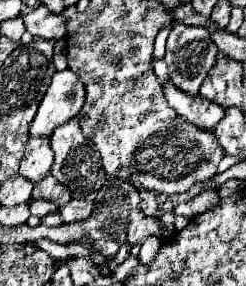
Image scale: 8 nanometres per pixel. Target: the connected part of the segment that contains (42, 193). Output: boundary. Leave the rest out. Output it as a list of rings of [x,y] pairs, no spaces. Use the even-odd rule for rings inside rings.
[[[47,173],[47,177],[43,177],[43,181],[35,183],[31,199],[47,199],[47,201],[53,201],[57,207],[63,207],[67,201],[71,201],[71,191],[67,187],[59,185],[51,173]]]

